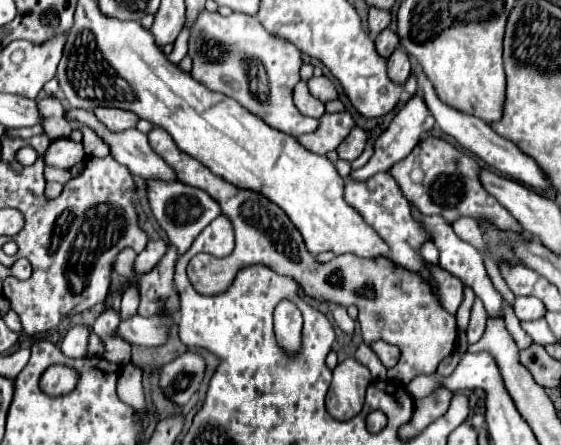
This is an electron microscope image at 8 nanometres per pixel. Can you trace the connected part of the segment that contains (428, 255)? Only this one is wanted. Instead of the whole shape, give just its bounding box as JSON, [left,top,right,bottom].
[421,243,439,265]

